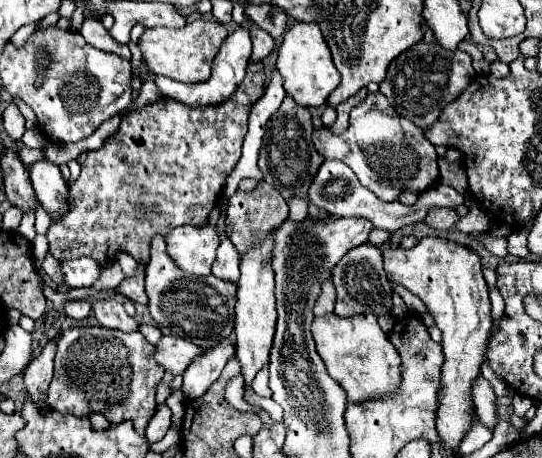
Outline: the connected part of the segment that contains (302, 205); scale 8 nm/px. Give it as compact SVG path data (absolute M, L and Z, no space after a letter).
M294 197L294 199L286 201L286 203L288 203L288 207L290 207L290 213L288 213L286 221L298 223L298 221L304 221L304 219L306 219L306 215L308 215L308 201L306 201L306 199Z

